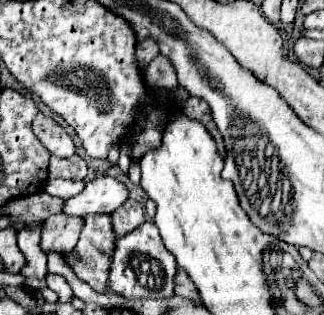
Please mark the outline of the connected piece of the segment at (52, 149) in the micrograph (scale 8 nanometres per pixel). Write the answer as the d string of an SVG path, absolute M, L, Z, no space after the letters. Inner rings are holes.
M39 112L33 122L33 132L39 138L39 142L49 150L49 154L59 158L71 158L75 154L75 144L69 134L49 116Z

